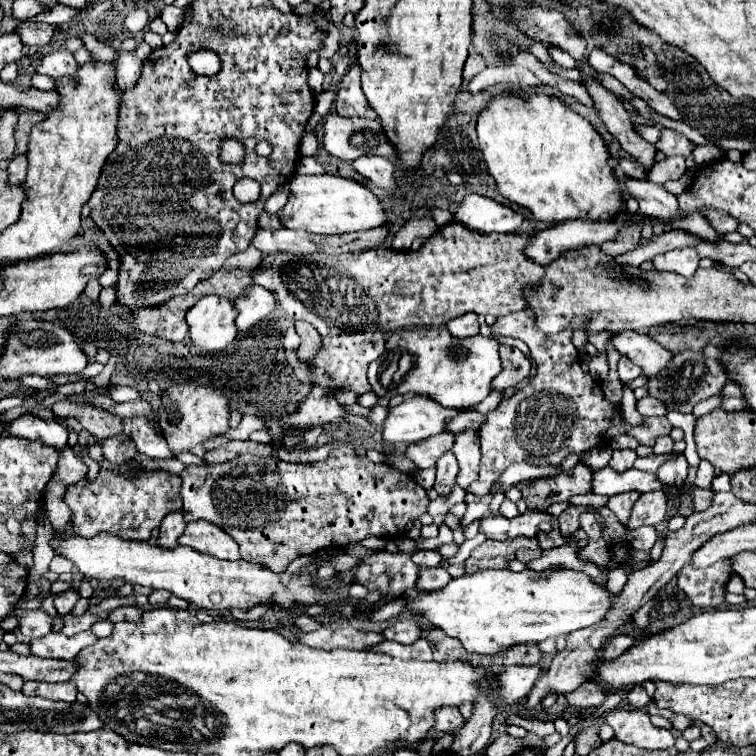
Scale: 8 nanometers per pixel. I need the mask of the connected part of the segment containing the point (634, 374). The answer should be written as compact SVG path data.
M622 356L618 362L618 374L620 374L620 380L634 380L640 376L641 369L630 362L626 356Z

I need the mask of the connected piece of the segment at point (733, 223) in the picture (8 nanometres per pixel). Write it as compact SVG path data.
M710 212L708 222L710 222L712 228L716 228L716 232L720 232L720 234L736 232L736 228L738 228L738 220L734 220L732 216L726 216L726 212Z

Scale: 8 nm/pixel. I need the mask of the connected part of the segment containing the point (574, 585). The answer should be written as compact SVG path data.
M550 568L550 576L544 572L534 570L482 570L472 576L454 578L444 590L440 592L416 592L414 588L406 590L408 606L420 614L424 614L432 626L442 628L448 636L454 636L462 642L468 652L476 654L496 654L504 648L522 642L542 642L546 638L558 638L560 634L570 634L580 628L594 626L602 622L612 608L612 594L608 588L596 584L588 574L580 570L568 568Z

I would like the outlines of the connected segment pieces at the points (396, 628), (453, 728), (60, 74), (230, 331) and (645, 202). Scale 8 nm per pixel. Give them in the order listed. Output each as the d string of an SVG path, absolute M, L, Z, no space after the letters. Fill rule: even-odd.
M400 620L392 626L388 626L382 634L386 640L394 640L400 644L414 644L420 638L420 628L412 620Z
M442 708L438 712L438 724L436 730L442 734L456 734L464 726L464 716L458 708Z
M56 50L40 62L36 72L46 74L54 80L58 80L58 78L76 78L78 64L76 64L74 56L68 50Z
M204 296L186 312L192 344L208 352L224 350L238 332L234 328L234 316L232 302L220 296Z
M626 178L624 192L638 200L640 212L646 216L676 216L678 212L676 196L666 192L662 184L652 184L646 178Z

